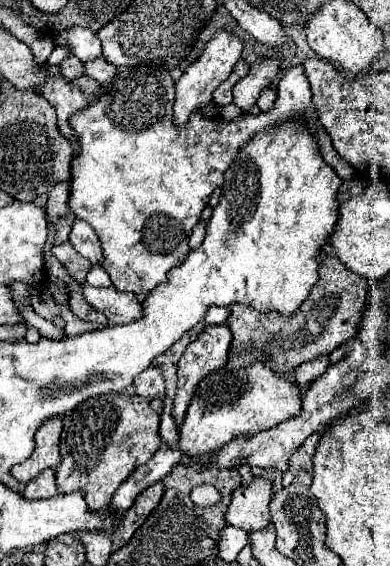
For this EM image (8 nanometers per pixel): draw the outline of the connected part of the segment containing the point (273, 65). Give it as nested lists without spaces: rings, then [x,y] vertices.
[[[267,59],[267,61],[259,61],[251,67],[249,75],[243,77],[235,87],[233,87],[233,103],[241,109],[241,111],[249,111],[263,89],[271,87],[277,73],[279,73],[279,59]]]

